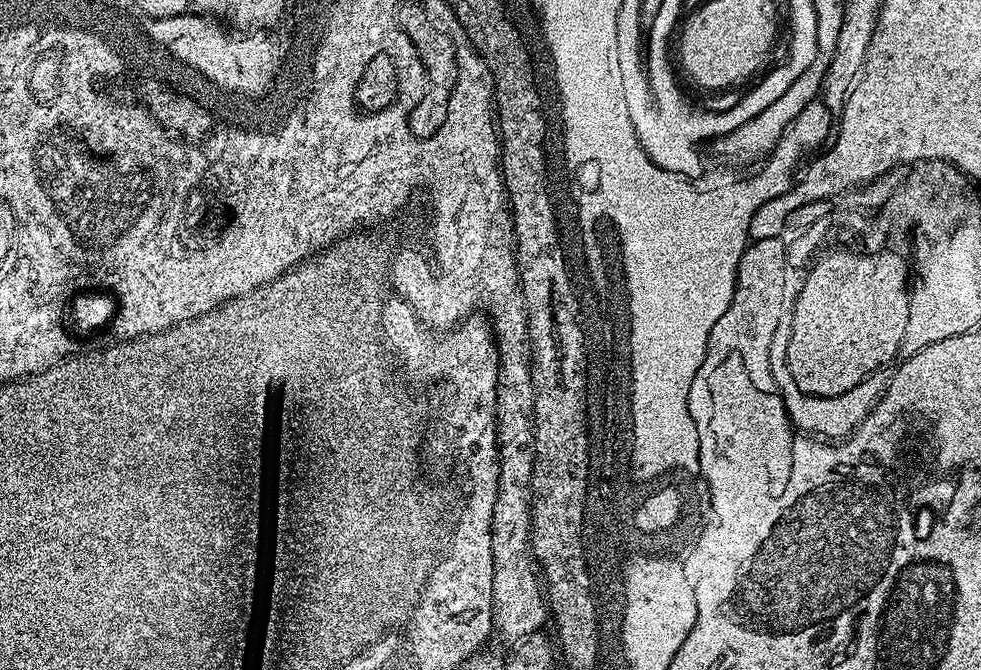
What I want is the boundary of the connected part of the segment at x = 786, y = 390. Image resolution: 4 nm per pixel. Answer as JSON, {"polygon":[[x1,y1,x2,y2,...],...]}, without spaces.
{"polygon":[[786,317,782,322,786,322,786,324,779,323,779,328,776,328,776,335,770,341,769,349,769,353,774,358,782,358,782,360,770,362,770,370,774,377,775,385,779,388,780,396,783,399,784,408,788,412,790,421,799,431,808,434,821,436,828,440,845,439,865,420,869,413,872,412,874,405,884,396,885,390,892,381,893,371,887,368,872,372,858,386,854,386,853,389,842,395,808,395,805,391,799,390,798,386,795,385,793,375,790,374,788,346,790,333,793,329,792,317]]}

